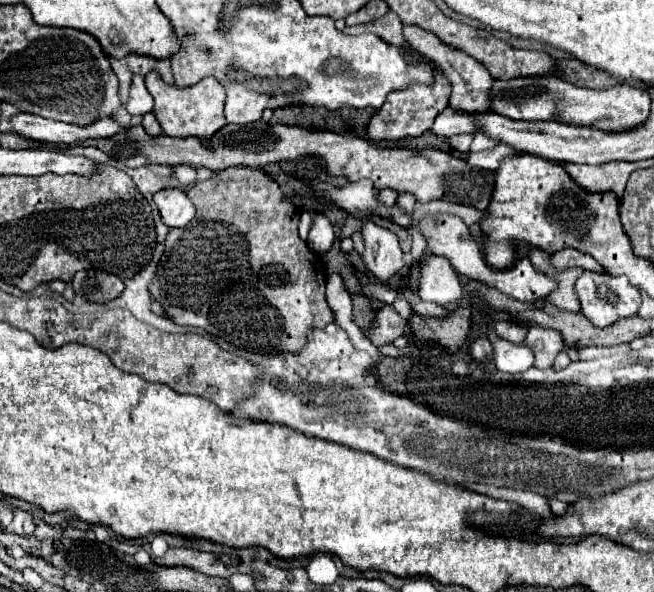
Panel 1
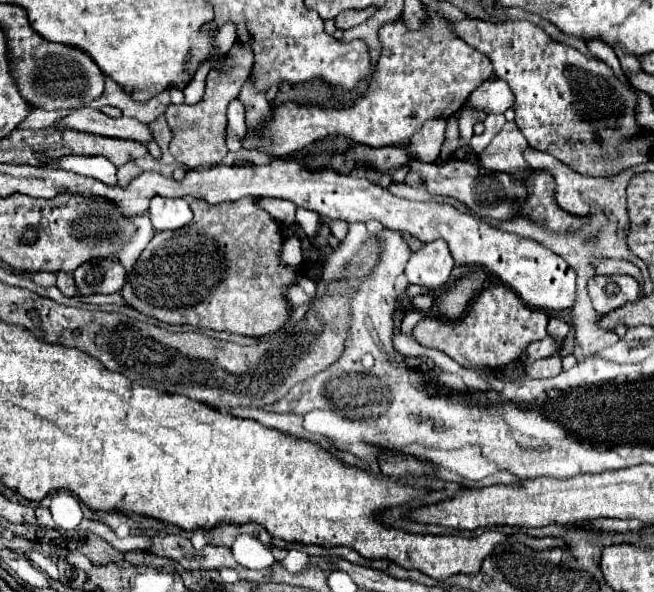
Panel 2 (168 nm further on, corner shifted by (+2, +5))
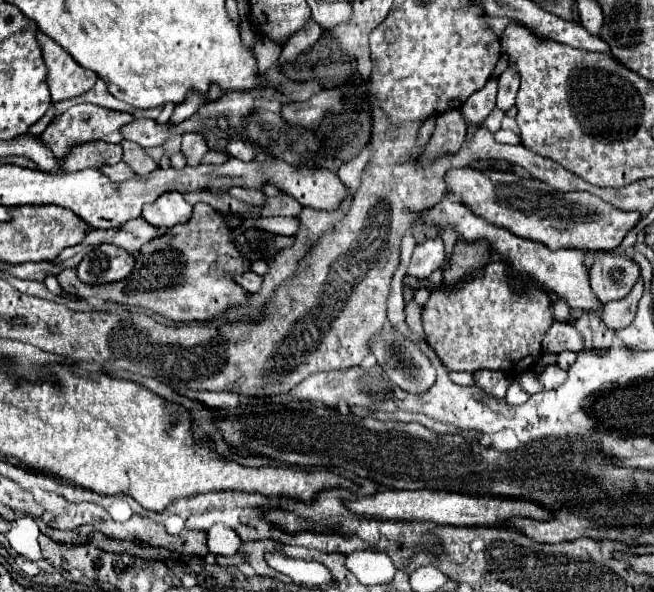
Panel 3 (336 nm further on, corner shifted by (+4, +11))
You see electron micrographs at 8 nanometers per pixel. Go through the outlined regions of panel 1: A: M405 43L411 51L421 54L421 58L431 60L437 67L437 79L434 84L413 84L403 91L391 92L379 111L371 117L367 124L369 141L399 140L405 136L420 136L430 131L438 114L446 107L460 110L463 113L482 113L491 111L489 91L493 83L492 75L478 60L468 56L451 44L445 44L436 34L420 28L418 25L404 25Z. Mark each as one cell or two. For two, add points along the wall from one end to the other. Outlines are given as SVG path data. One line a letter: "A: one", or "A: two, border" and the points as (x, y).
A: two, border (437, 68), (441, 69), (450, 84), (448, 106)

